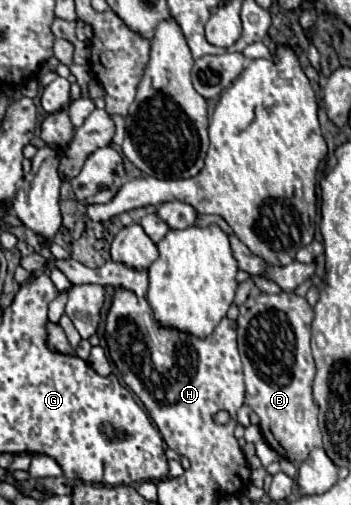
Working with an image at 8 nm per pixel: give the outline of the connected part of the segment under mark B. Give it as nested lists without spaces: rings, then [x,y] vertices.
[[[294,292],[280,294],[250,294],[248,300],[240,306],[238,316],[238,352],[244,366],[246,378],[246,404],[258,414],[262,436],[282,458],[302,464],[312,448],[322,446],[322,432],[318,428],[318,408],[312,400],[312,380],[316,374],[314,360],[310,354],[310,324],[314,310],[306,298],[296,296]]]

